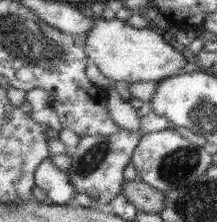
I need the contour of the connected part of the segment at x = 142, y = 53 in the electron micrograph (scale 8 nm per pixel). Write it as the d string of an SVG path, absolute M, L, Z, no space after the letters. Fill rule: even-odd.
M95 17L93 28L85 39L86 55L101 74L114 83L153 81L155 83L183 73L187 61L174 44L168 44L156 28L133 28L117 19L105 21Z

